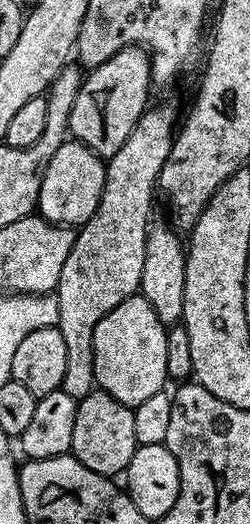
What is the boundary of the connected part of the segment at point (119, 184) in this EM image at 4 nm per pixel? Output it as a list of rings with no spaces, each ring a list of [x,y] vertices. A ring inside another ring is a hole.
[[[148,105],[143,111],[133,132],[125,139],[125,144],[117,148],[112,158],[106,159],[107,175],[105,188],[99,197],[97,212],[89,221],[78,227],[75,243],[69,252],[69,260],[65,260],[65,268],[61,268],[61,280],[57,287],[59,299],[59,321],[57,323],[61,336],[65,339],[65,380],[61,389],[76,400],[83,398],[96,389],[93,372],[93,332],[101,320],[121,300],[137,293],[141,284],[141,267],[145,265],[145,240],[147,227],[152,221],[151,201],[157,198],[159,173],[171,151],[171,145],[177,133],[175,110],[171,106]]]

